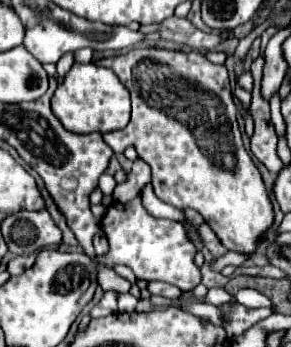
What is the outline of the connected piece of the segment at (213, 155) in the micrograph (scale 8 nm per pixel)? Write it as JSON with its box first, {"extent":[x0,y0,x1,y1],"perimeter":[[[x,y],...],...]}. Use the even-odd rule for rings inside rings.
{"extent":[96,47,274,255],"perimeter":[[[138,47],[126,55],[102,59],[96,65],[114,71],[132,97],[130,123],[124,129],[102,135],[114,153],[124,153],[128,147],[134,147],[138,157],[152,167],[154,193],[164,203],[170,203],[178,209],[196,209],[230,251],[248,255],[254,253],[258,239],[270,229],[274,221],[274,211],[260,171],[244,149],[238,127],[238,109],[230,95],[230,77],[226,65],[210,63],[206,55],[198,51],[182,53],[154,47]]]}

